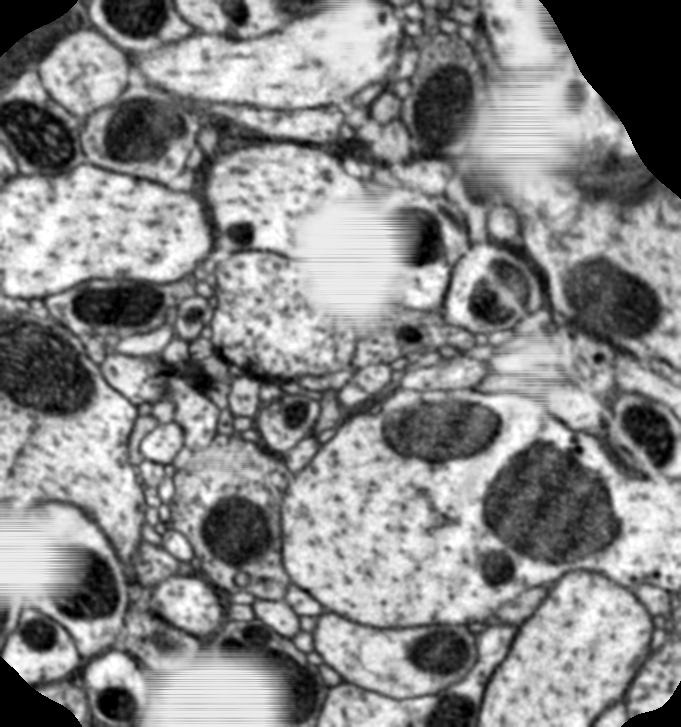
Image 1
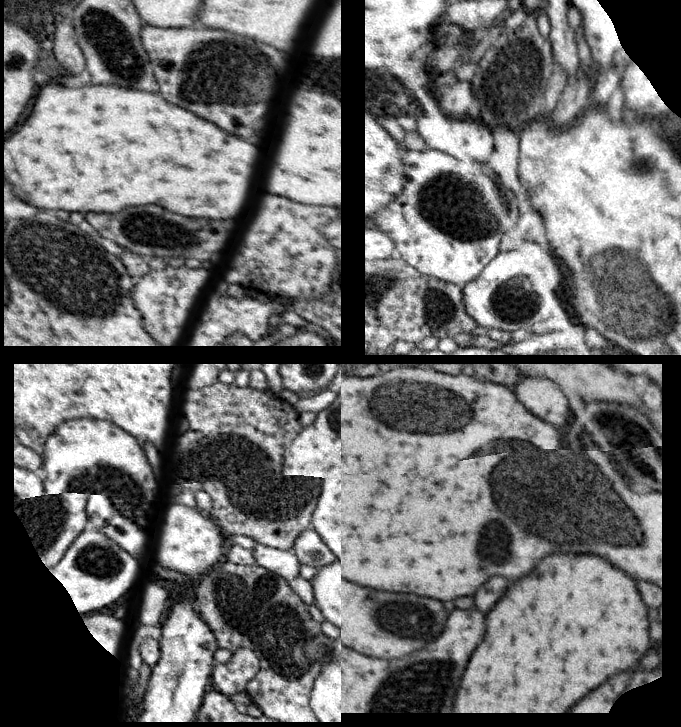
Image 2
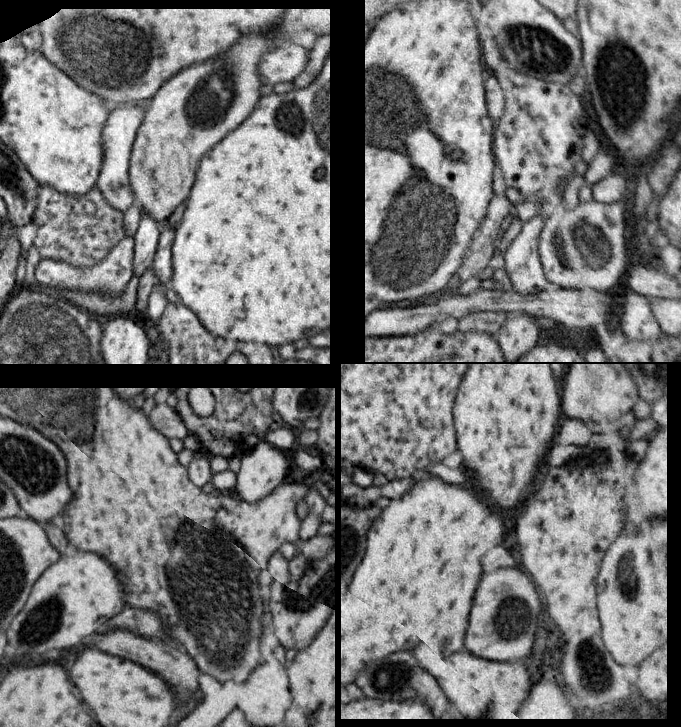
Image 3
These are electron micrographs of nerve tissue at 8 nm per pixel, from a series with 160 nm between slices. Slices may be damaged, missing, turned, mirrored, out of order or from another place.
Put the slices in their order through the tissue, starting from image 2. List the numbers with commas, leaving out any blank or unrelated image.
2, 1, 3

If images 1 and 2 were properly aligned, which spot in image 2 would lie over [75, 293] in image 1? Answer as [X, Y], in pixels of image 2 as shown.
[123, 215]

